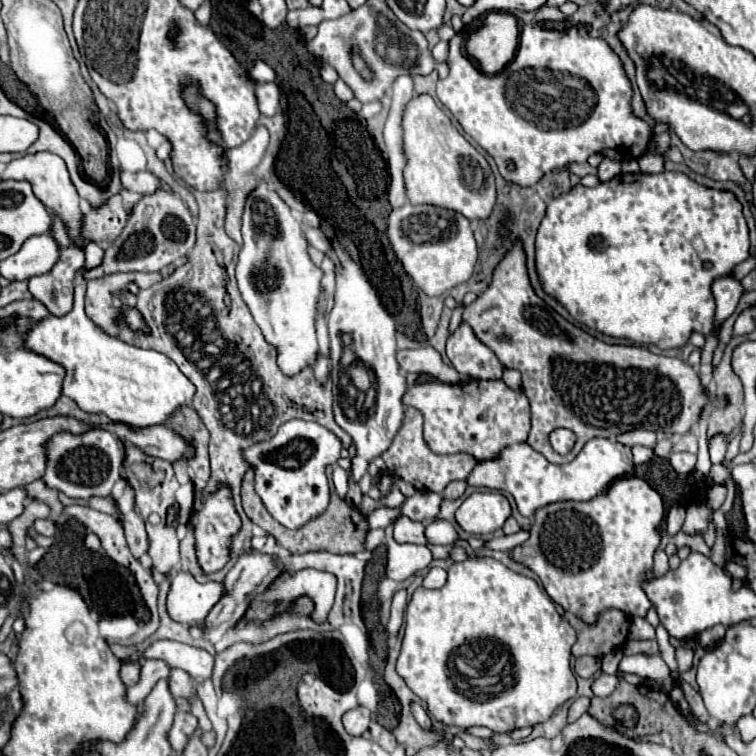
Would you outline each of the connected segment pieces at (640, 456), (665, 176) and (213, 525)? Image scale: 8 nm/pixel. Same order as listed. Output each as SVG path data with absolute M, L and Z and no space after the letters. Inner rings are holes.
M634 446L632 448L632 454L634 454L634 464L640 466L640 464L646 464L654 458L652 454L652 448L644 448L644 446Z
M660 172L660 174L618 174L608 182L600 182L594 188L586 188L582 184L574 186L570 192L554 198L550 202L550 208L546 208L546 216L542 218L542 224L536 234L536 272L540 278L540 284L548 296L558 300L578 322L586 324L588 328L594 328L606 336L632 340L636 344L656 344L660 348L678 348L684 346L692 332L700 332L708 336L714 326L714 296L710 292L710 286L716 278L728 276L736 264L744 262L750 254L750 240L748 240L748 228L746 220L742 216L742 208L738 200L720 190L708 190L700 184L692 182L686 174L680 172Z
M220 488L216 494L204 500L202 508L196 514L196 552L198 552L198 562L206 574L212 574L228 562L228 544L230 536L240 530L240 518L234 510L230 490Z

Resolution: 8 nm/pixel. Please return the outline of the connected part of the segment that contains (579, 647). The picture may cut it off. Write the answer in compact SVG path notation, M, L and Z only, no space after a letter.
M608 610L600 616L598 624L588 626L574 614L566 612L564 618L568 624L576 630L578 640L572 648L572 656L594 656L594 658L604 658L606 656L606 644L624 644L630 628L630 616L620 612L620 610Z

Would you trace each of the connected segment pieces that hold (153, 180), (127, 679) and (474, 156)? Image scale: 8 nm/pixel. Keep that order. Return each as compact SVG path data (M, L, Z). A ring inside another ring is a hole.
M122 172L122 184L128 192L140 194L140 196L156 192L158 188L166 188L164 182L160 178L156 178L152 172L138 172L138 174Z
M136 662L122 664L120 680L124 682L124 686L134 686L138 682L138 676L140 676L140 664L136 664Z
M430 94L414 96L404 106L402 130L408 202L448 208L464 214L466 218L488 218L496 202L494 174L484 156L462 138Z

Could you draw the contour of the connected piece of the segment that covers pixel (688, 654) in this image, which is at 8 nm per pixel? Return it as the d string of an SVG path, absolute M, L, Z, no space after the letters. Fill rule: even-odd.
M670 637L670 642L675 648L676 660L680 672L685 672L693 666L694 651L684 647L681 641Z

